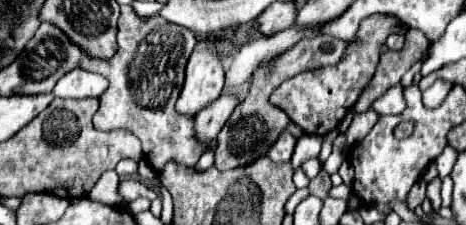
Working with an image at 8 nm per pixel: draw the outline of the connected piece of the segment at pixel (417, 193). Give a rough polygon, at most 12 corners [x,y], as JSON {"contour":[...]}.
{"contour":[[423,179],[415,183],[407,199],[409,209],[415,209],[425,199]]}

